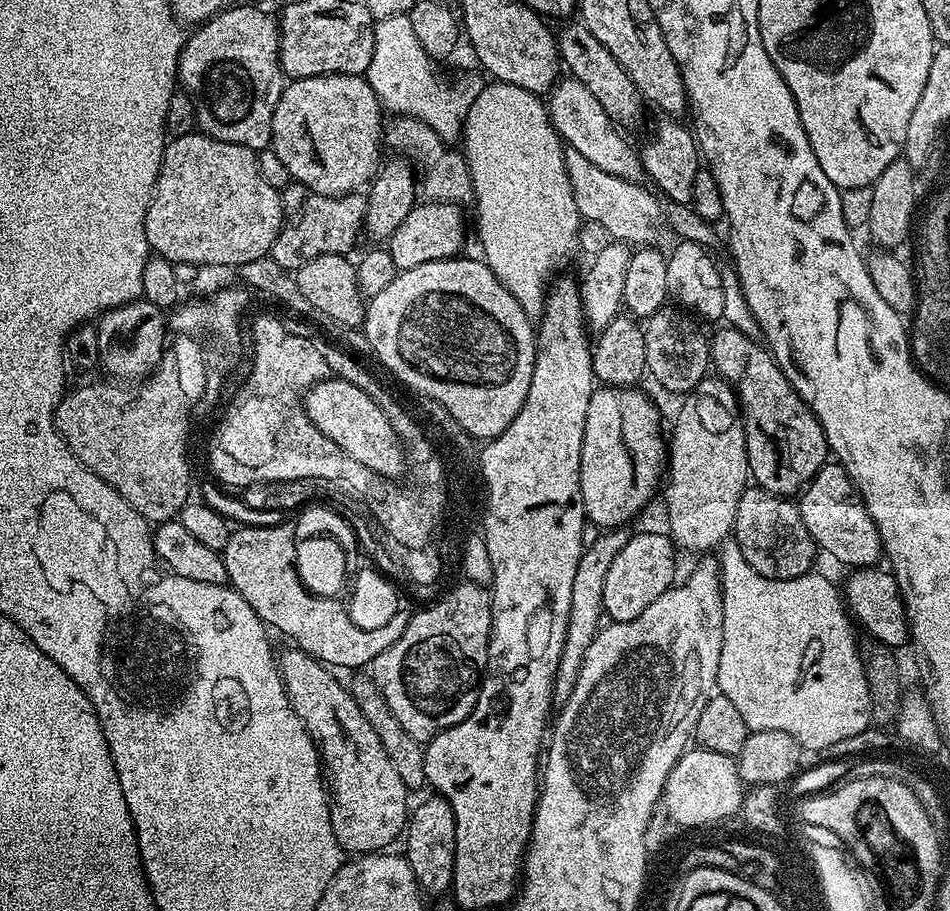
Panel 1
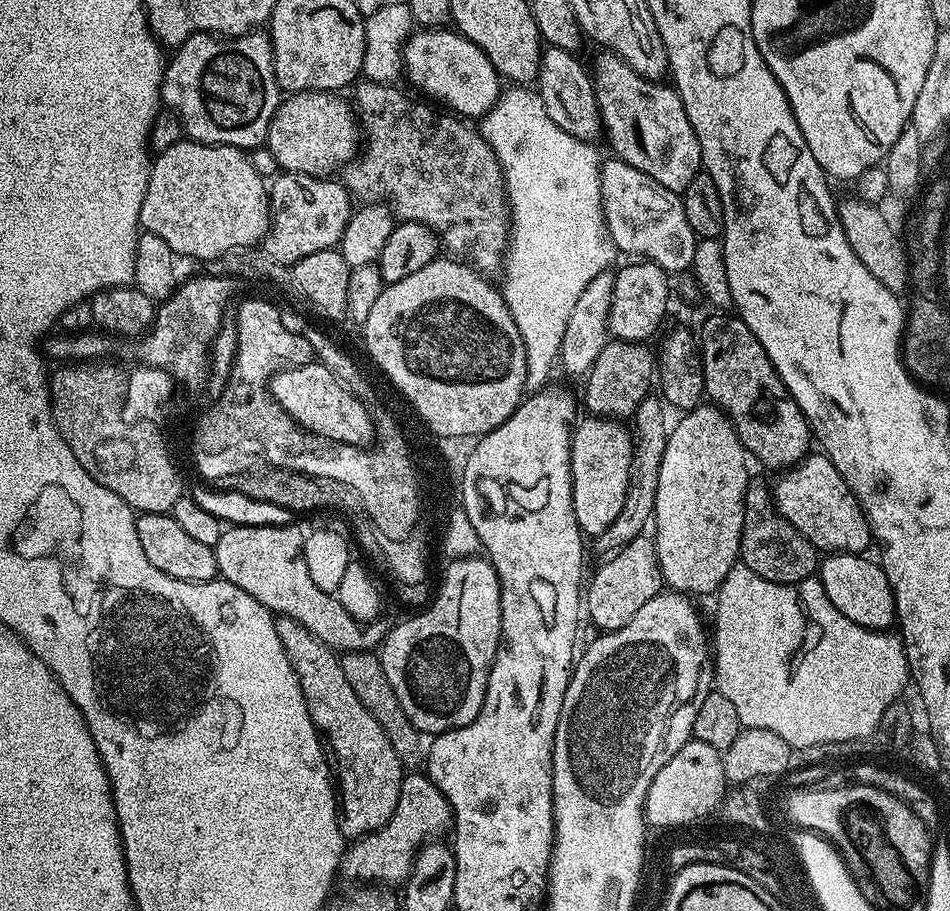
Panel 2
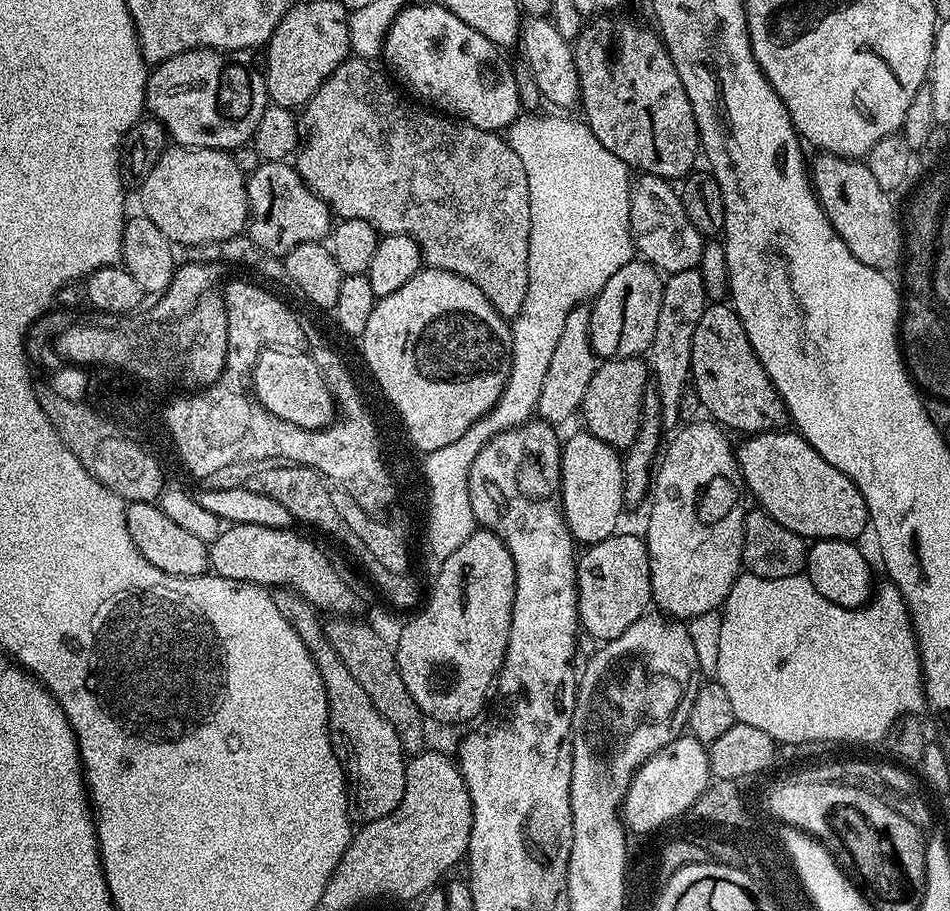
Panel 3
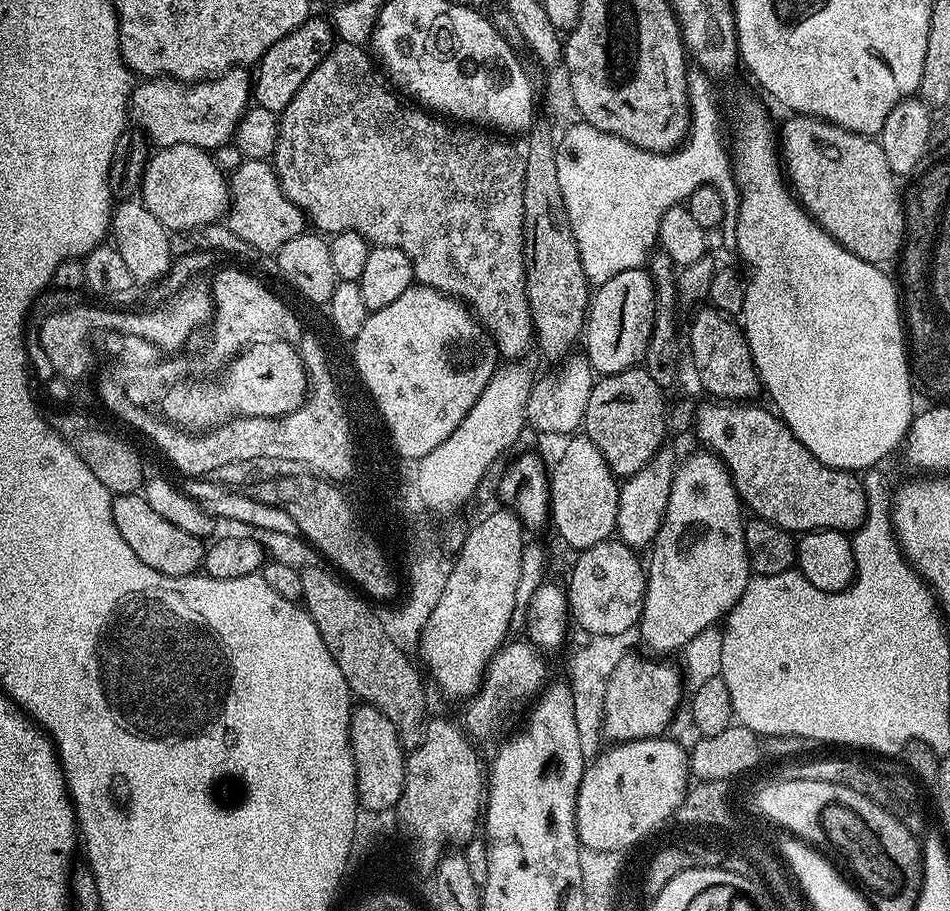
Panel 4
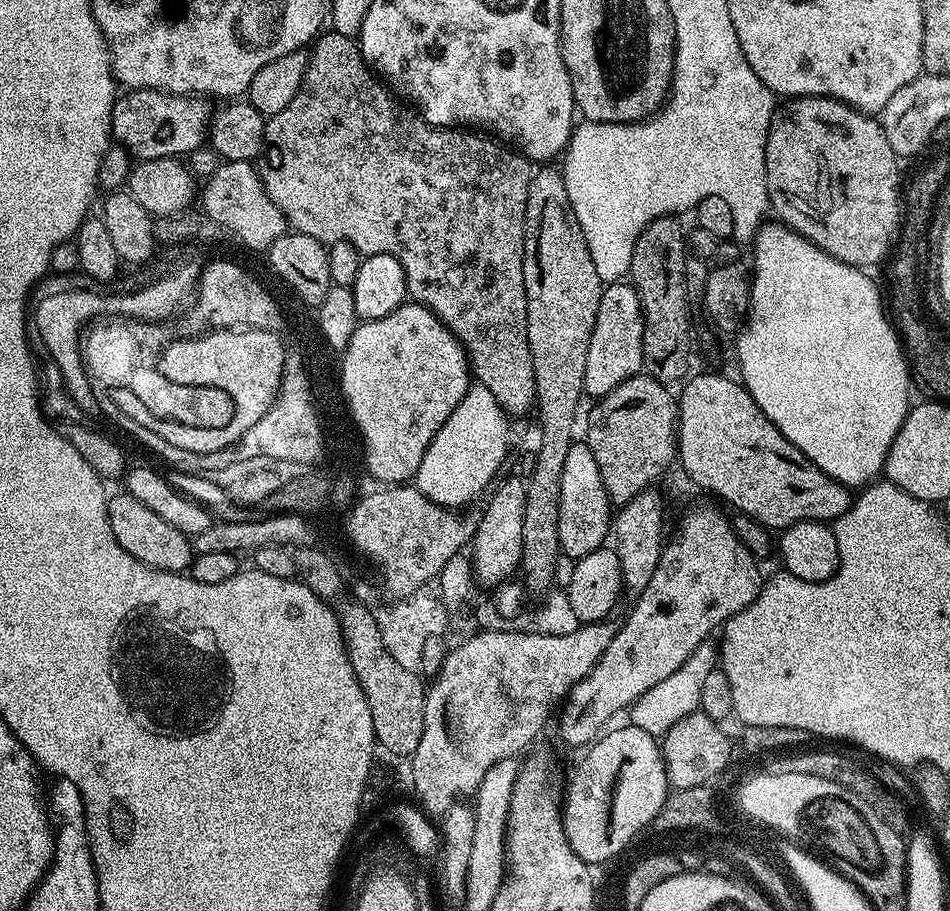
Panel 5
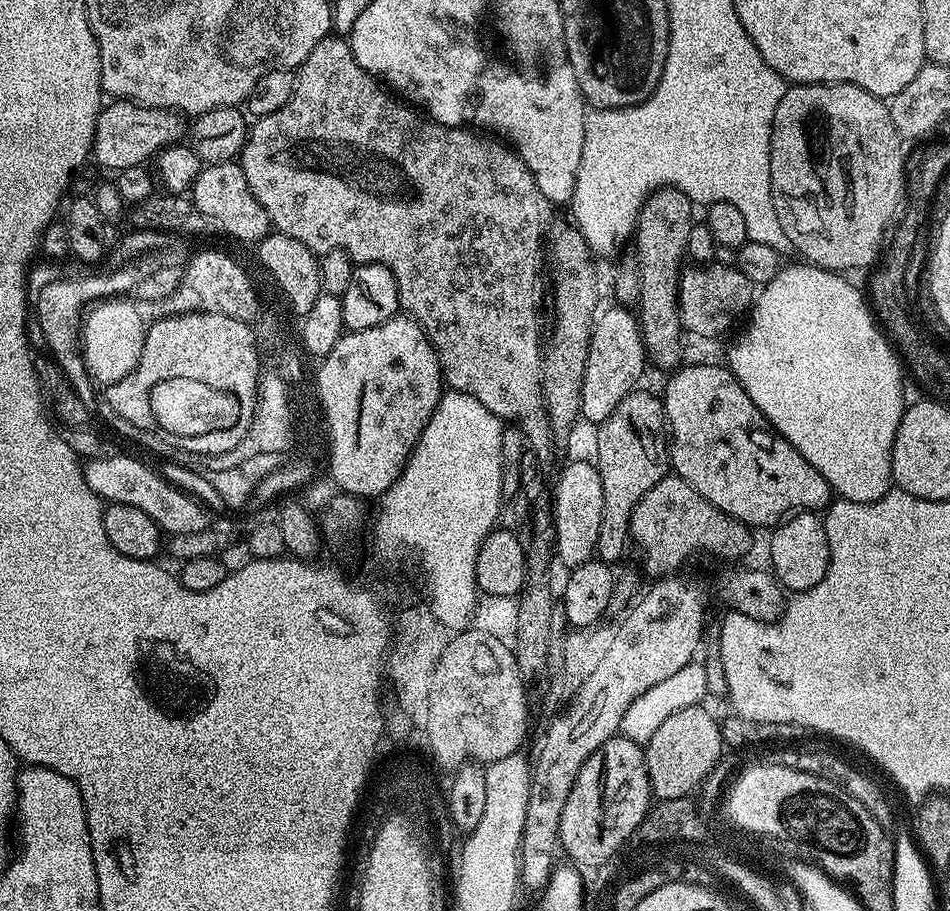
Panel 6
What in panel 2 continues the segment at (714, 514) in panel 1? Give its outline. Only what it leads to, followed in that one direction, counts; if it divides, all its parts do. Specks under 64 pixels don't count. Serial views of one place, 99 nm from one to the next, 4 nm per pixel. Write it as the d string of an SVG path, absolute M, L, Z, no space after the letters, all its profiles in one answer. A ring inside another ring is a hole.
M701 402L696 408L685 411L681 415L680 421L671 425L666 442L666 454L662 454L662 470L658 470L658 494L654 502L652 520L654 528L654 539L656 542L656 553L658 554L658 566L660 567L661 581L671 591L687 594L689 597L704 596L715 593L719 589L720 583L730 574L730 570L740 560L740 539L742 538L742 518L744 517L744 495L748 489L750 473L748 473L748 461L750 456L745 451L743 443L739 440L735 426L729 420L727 413L723 409L713 406L708 402Z

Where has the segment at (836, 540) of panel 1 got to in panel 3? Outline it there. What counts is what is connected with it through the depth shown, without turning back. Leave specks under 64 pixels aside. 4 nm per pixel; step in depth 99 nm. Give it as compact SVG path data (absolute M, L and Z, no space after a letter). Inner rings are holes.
M775 430L749 435L744 445L739 445L738 459L740 461L740 473L744 475L744 487L756 499L755 503L763 508L770 518L782 522L786 530L794 530L794 534L803 536L805 541L818 540L851 540L859 541L863 532L869 531L868 511L866 502L854 486L854 482L842 470L830 466L814 446L804 439L795 430Z

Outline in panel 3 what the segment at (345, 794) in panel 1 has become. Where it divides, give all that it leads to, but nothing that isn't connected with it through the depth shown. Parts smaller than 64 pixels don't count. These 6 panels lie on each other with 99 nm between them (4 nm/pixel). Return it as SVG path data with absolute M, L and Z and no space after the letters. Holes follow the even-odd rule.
M282 606L282 618L296 627L296 633L304 639L312 655L316 657L321 672L324 673L324 684L328 687L328 733L332 739L332 749L341 764L348 782L350 804L354 809L357 821L377 820L390 814L402 802L402 794L406 790L406 753L400 744L398 734L382 714L370 702L370 694L354 682L354 674L346 670L342 658L328 641L324 633L325 621L316 620L310 624L295 608Z

